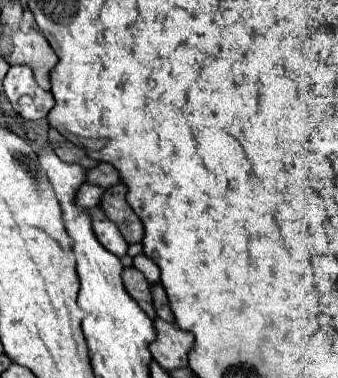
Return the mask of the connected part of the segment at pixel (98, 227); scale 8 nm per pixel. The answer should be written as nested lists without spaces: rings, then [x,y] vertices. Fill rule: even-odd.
[[[90,208],[88,210],[92,216],[92,228],[96,238],[100,240],[100,244],[110,250],[116,256],[124,256],[128,252],[128,244],[122,238],[122,234],[118,232],[118,226],[112,220],[106,220],[106,214],[102,212],[102,208]]]

